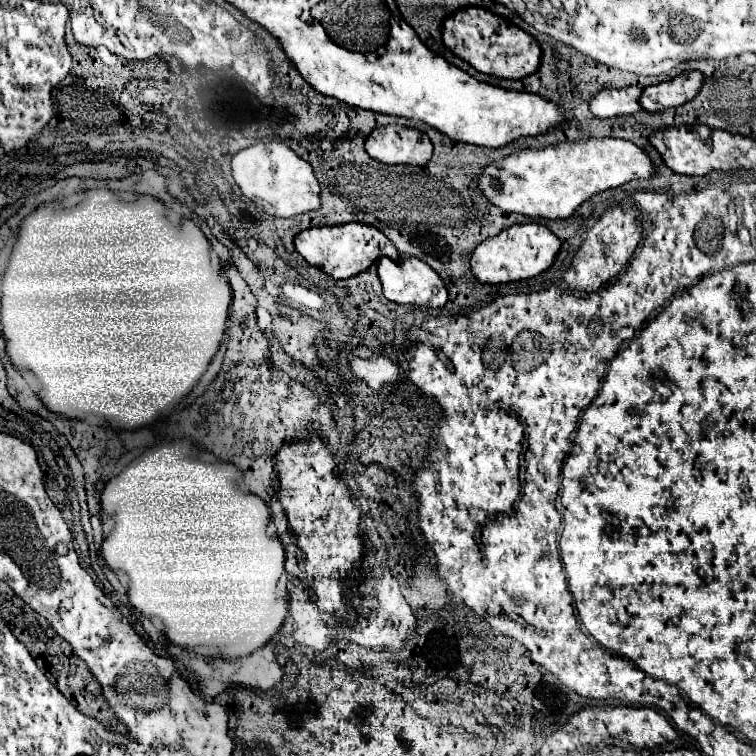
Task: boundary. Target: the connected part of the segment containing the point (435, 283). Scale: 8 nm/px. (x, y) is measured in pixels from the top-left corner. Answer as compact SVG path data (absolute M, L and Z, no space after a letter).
M381 258L377 274L383 286L383 296L395 304L407 304L407 306L417 304L417 306L427 306L427 308L441 308L449 300L449 294L441 276L429 264L423 264L421 260L407 258L401 262L393 262L393 260Z

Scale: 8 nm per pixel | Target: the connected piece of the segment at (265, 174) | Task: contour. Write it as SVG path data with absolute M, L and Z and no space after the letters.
M259 142L239 150L231 162L233 178L243 196L255 202L263 212L277 218L293 218L321 206L321 186L307 160L297 156L283 142Z

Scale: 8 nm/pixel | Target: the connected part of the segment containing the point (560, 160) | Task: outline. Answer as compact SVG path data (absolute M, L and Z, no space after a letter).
M581 138L575 142L563 142L543 150L523 150L513 156L501 158L487 166L479 180L481 192L507 212L517 212L529 218L565 220L591 196L619 188L631 180L647 180L657 174L651 158L631 144L619 138Z

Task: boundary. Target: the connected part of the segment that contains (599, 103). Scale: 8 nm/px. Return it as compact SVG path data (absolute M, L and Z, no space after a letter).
M629 86L621 90L603 90L591 100L591 112L597 118L615 118L641 110L641 88Z

